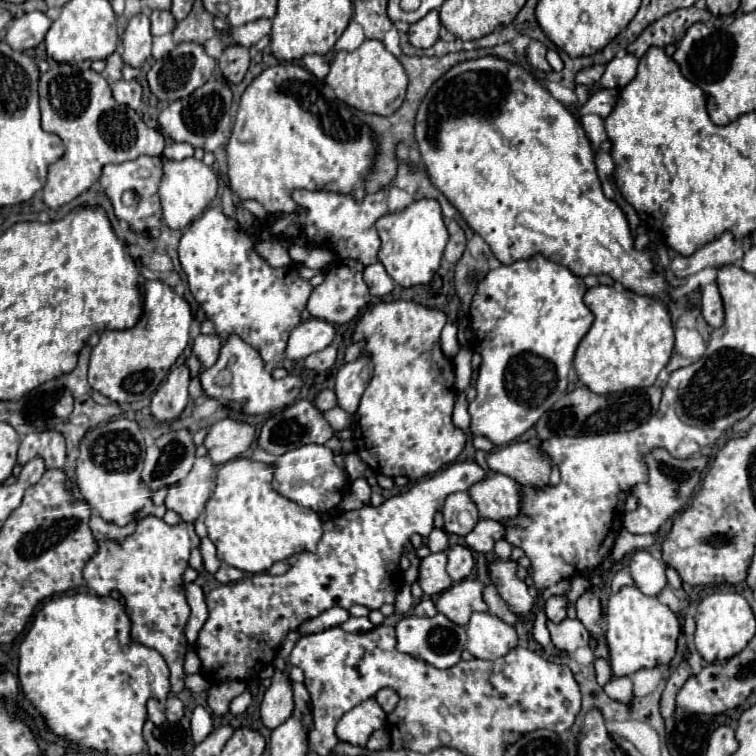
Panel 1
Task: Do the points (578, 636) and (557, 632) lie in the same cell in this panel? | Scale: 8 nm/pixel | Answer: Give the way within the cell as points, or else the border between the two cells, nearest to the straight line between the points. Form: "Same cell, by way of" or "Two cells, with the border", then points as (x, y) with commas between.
Same cell, by way of (567, 630)

